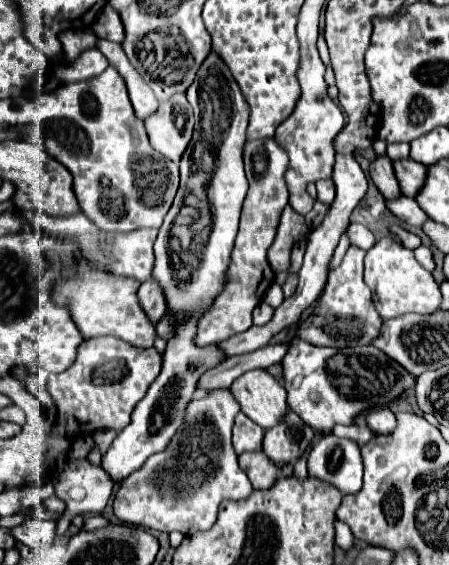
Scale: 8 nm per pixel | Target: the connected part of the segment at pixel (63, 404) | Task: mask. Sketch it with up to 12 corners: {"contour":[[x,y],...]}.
{"contour":[[83,340],[49,377],[77,432],[123,430],[159,370],[155,348]]}

